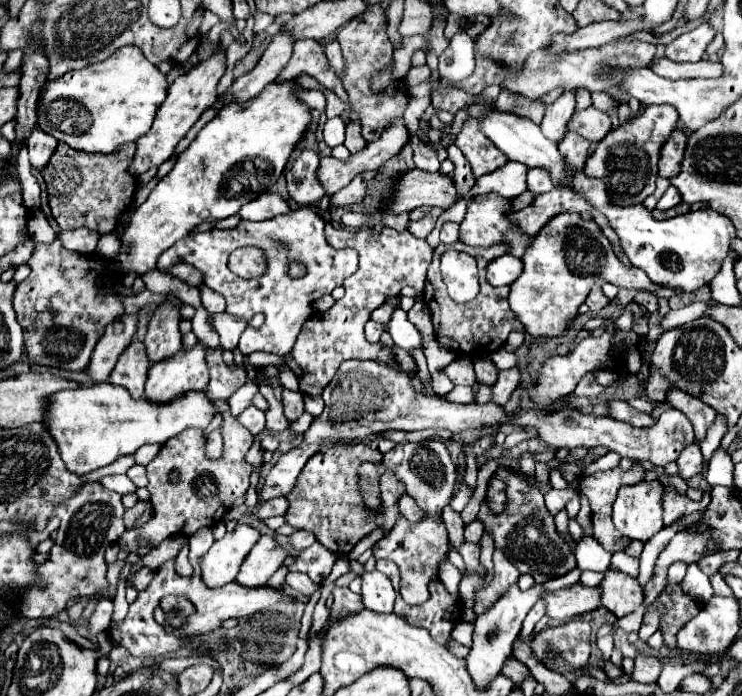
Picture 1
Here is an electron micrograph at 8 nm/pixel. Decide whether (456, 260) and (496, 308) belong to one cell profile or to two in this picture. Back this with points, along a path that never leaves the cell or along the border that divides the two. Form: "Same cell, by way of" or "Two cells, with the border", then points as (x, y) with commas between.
Two cells, with the border (453, 249), (472, 255), (476, 259), (480, 275), (480, 293), (472, 301), (464, 303), (453, 301)

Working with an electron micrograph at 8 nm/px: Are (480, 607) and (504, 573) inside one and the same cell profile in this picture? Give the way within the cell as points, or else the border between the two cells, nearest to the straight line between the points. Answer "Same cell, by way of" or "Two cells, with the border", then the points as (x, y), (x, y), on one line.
Same cell, by way of (494, 589)

